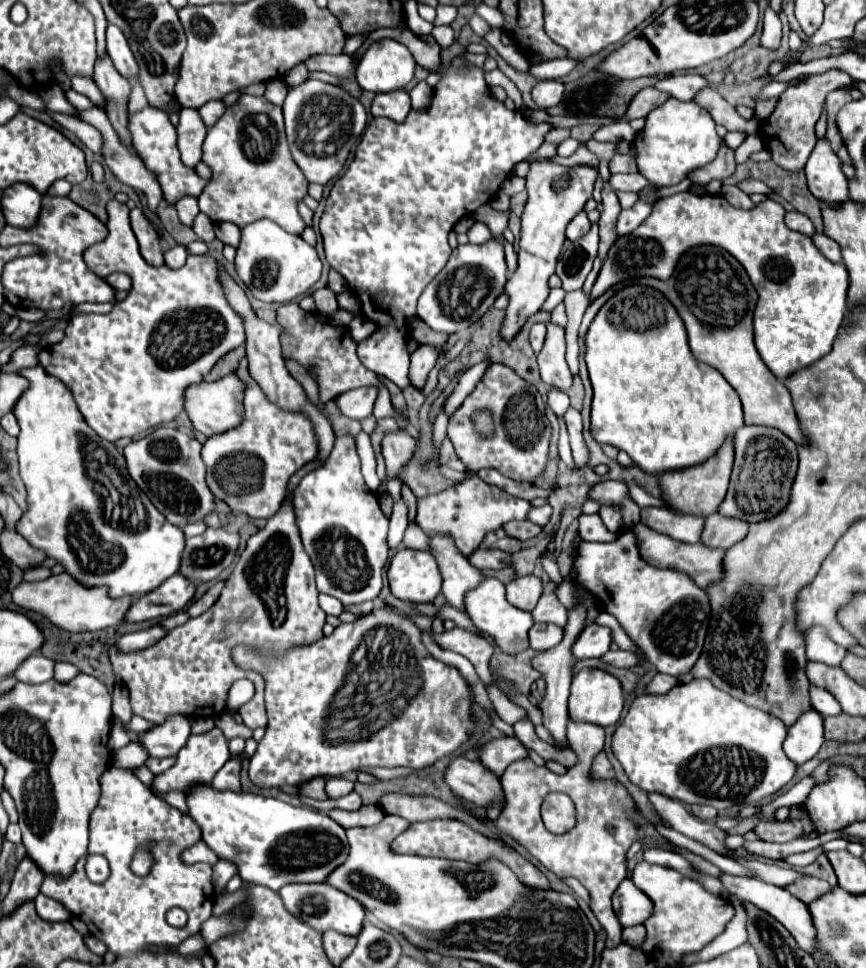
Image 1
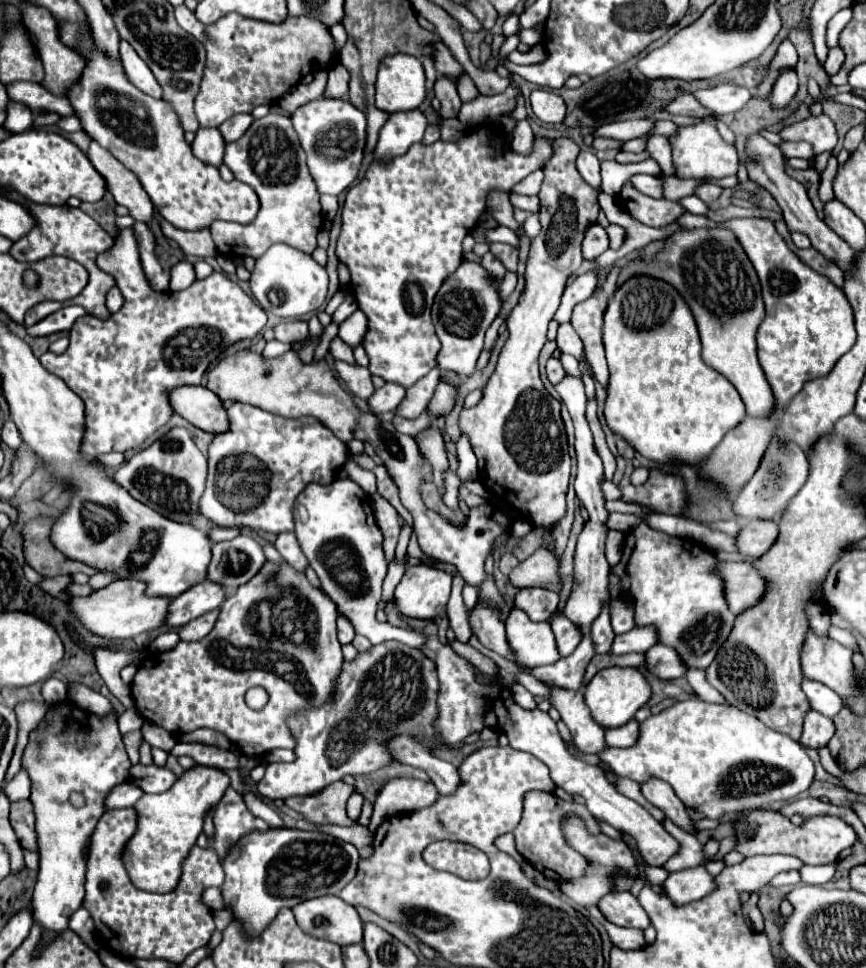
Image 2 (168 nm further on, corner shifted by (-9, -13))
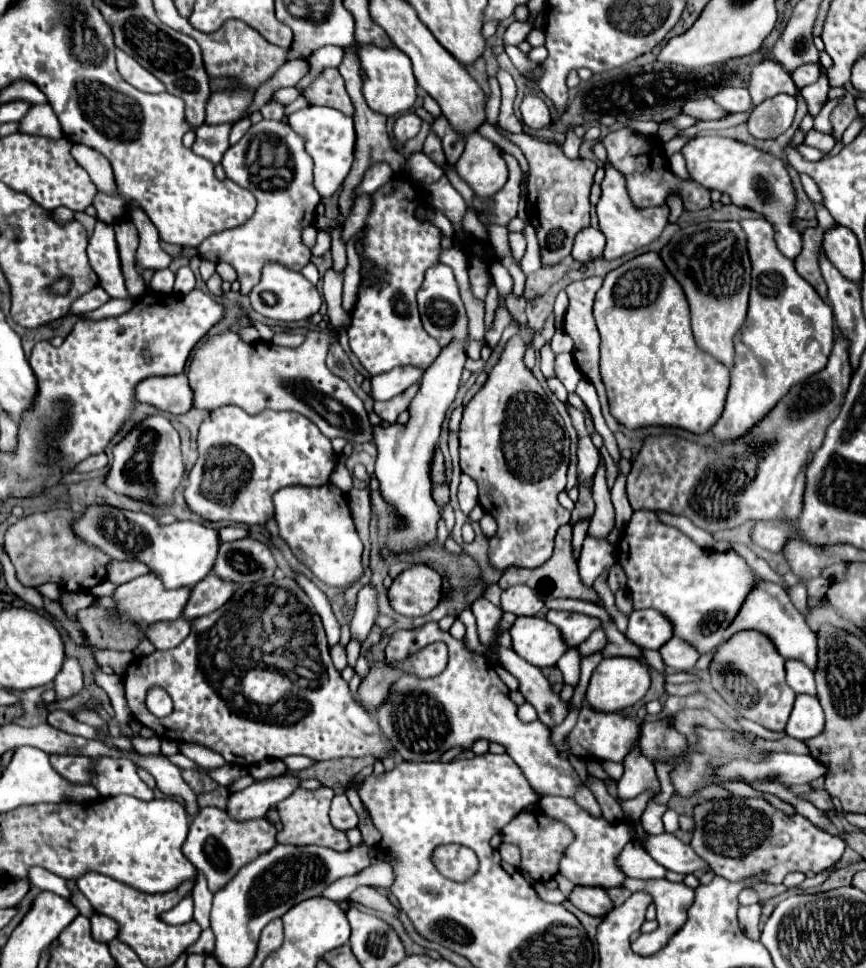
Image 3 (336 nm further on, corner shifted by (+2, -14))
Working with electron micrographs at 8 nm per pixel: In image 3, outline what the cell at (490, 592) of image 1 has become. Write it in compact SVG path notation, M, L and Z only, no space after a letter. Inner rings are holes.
M519 616L509 628L513 650L537 668L555 666L561 654L567 650L559 630L545 618Z

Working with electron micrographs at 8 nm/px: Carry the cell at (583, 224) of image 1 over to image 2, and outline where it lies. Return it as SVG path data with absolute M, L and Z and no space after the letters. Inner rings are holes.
M596 223L586 231L586 237L582 243L582 255L584 255L584 259L592 261L598 255L602 255L606 249L608 249L608 233L604 227L600 227Z

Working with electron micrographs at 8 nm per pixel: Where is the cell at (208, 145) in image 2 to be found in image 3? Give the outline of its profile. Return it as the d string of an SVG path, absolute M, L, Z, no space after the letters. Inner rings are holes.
M219 124L219 126L199 126L195 130L197 138L193 144L193 152L201 158L207 158L213 164L219 164L225 150L229 148L229 128L231 124Z

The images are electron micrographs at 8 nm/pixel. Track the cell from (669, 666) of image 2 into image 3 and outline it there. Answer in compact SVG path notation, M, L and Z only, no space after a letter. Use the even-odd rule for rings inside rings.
M675 638L665 642L659 648L659 654L663 658L663 664L675 668L677 672L689 672L699 658L699 654L695 652L695 648L691 648L691 644L683 644L683 640Z

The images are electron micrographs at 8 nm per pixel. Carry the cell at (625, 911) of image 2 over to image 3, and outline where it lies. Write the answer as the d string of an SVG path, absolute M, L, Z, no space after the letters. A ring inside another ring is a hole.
M577 886L571 894L571 902L589 916L605 918L615 906L603 888L583 888Z

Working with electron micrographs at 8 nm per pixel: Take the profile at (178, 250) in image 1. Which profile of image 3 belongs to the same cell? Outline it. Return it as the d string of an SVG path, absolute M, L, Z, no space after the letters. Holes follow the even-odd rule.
M165 268L165 270L156 270L149 287L153 292L163 292L163 294L171 294L173 292L173 282L175 282L175 274Z

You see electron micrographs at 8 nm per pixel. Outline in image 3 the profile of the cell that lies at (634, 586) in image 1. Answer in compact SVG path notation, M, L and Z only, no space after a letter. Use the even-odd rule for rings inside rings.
M651 510L633 512L629 526L625 528L617 544L615 554L617 554L617 564L623 568L627 576L627 590L633 596L633 610L645 610L645 608L657 610L671 622L673 636L695 646L699 654L707 654L723 642L723 632L735 618L735 612L739 612L739 604L743 604L743 596L747 596L747 592L759 580L759 576L747 566L747 562L735 550L715 552L701 548L677 528L661 524L655 512Z

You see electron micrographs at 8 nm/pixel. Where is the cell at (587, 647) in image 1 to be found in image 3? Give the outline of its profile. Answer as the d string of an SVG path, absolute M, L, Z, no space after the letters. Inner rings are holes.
M635 610L629 616L625 638L639 648L659 650L671 638L671 624L655 610Z

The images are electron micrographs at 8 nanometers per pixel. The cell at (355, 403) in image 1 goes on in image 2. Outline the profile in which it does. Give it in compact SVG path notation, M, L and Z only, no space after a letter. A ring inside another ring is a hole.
M384 383L384 387L376 389L374 395L368 399L370 411L374 415L390 413L390 411L394 411L400 405L404 395L406 395L406 389L398 387L398 383Z

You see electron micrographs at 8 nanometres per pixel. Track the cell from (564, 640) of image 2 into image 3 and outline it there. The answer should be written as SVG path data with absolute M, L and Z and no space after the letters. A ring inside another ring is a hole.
M549 610L547 622L559 628L563 642L567 646L579 646L601 624L599 618L591 618L579 612L561 612L561 610Z

